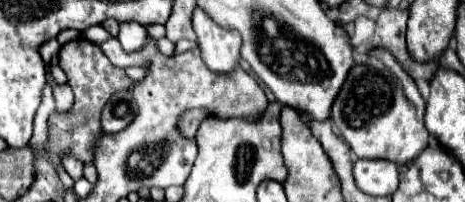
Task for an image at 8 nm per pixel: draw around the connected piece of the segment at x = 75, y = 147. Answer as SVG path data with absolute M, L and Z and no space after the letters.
M75 39L61 47L59 51L59 65L65 71L69 85L75 93L75 105L69 113L53 113L49 121L49 143L51 151L47 157L51 163L61 163L61 153L71 151L83 163L93 161L93 143L101 137L101 109L109 101L109 97L121 89L133 89L133 81L125 75L123 69L111 65L105 53L87 39Z

